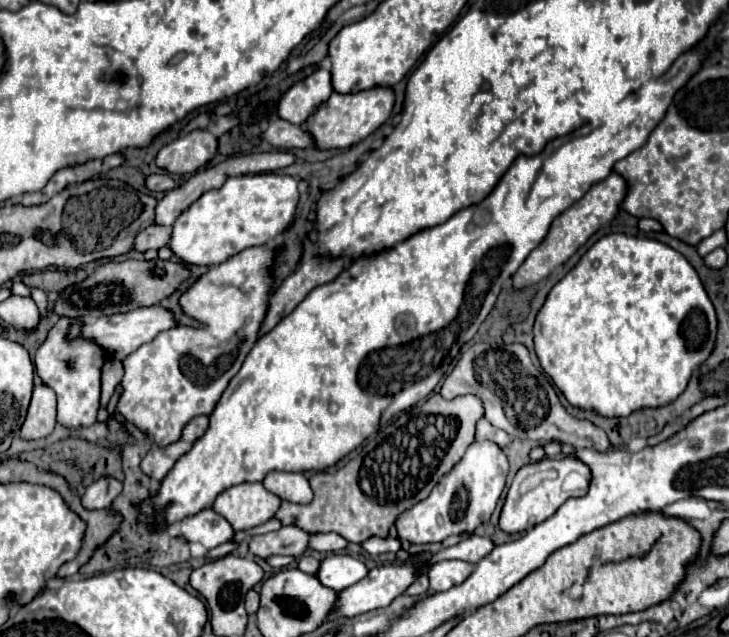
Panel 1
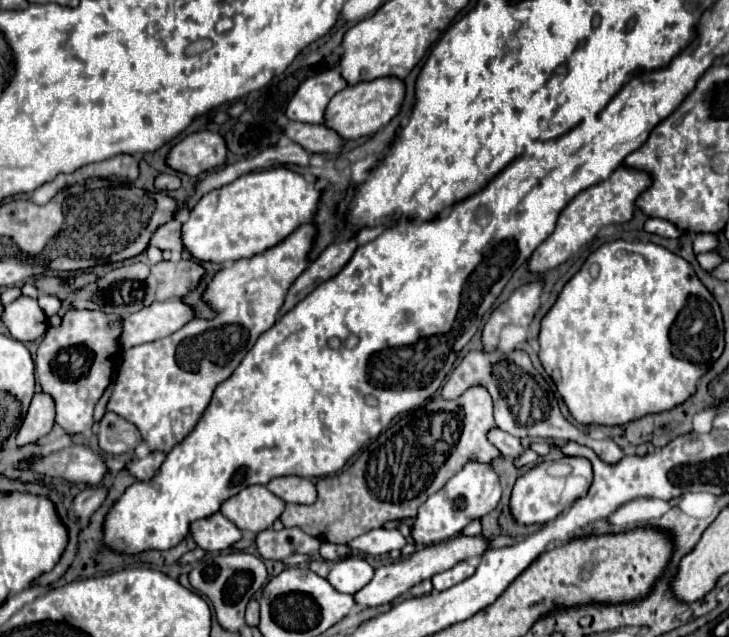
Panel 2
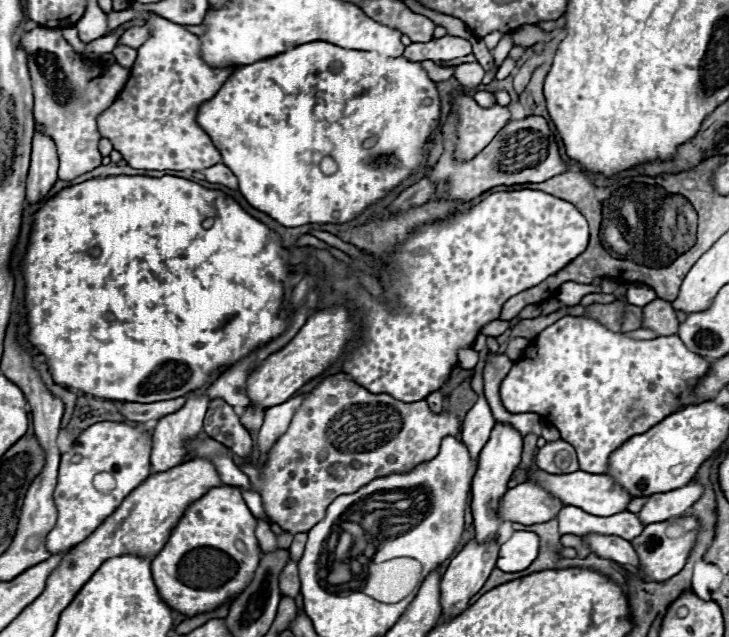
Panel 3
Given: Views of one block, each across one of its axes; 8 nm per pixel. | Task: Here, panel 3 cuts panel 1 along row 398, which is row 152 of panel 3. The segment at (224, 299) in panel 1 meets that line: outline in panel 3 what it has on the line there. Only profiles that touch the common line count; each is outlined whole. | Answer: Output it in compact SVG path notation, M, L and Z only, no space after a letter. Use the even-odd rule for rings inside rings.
M160 16L146 18L150 36L138 48L130 78L116 102L98 116L98 130L132 168L202 172L222 162L210 136L196 124L202 102L210 100L236 66L210 68L200 58L200 40Z

